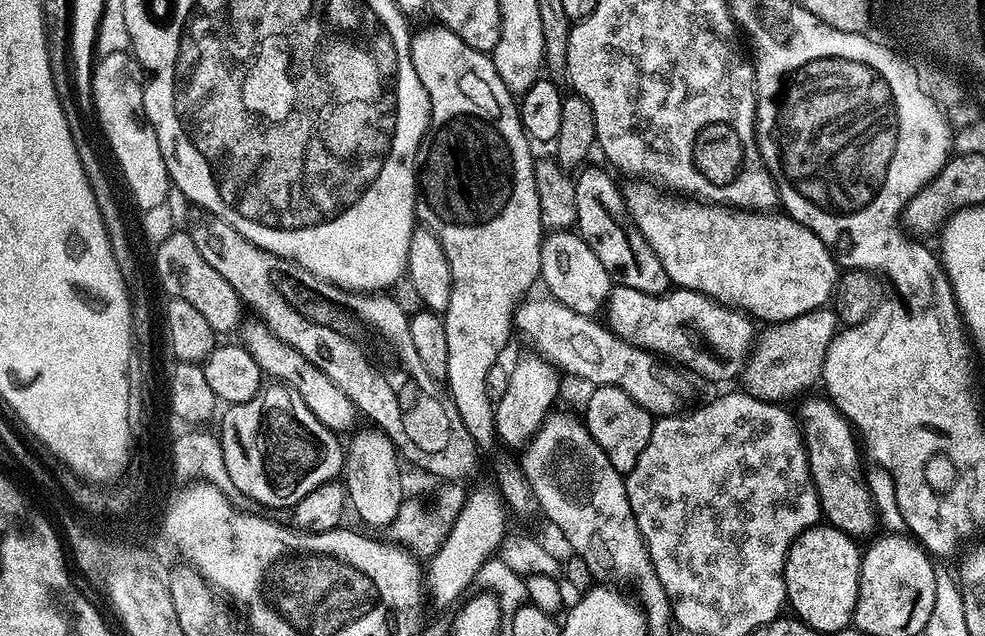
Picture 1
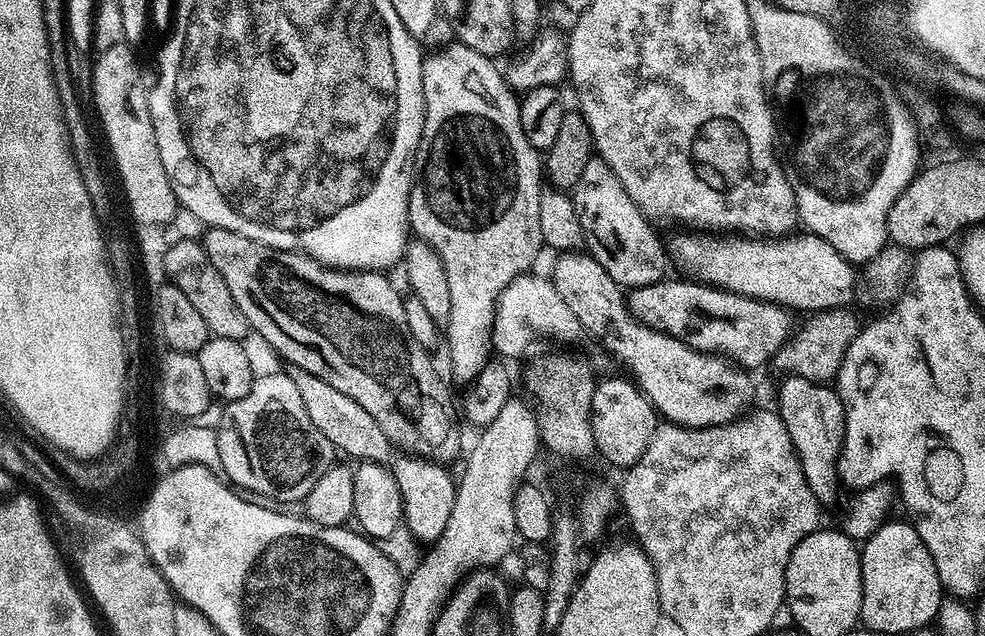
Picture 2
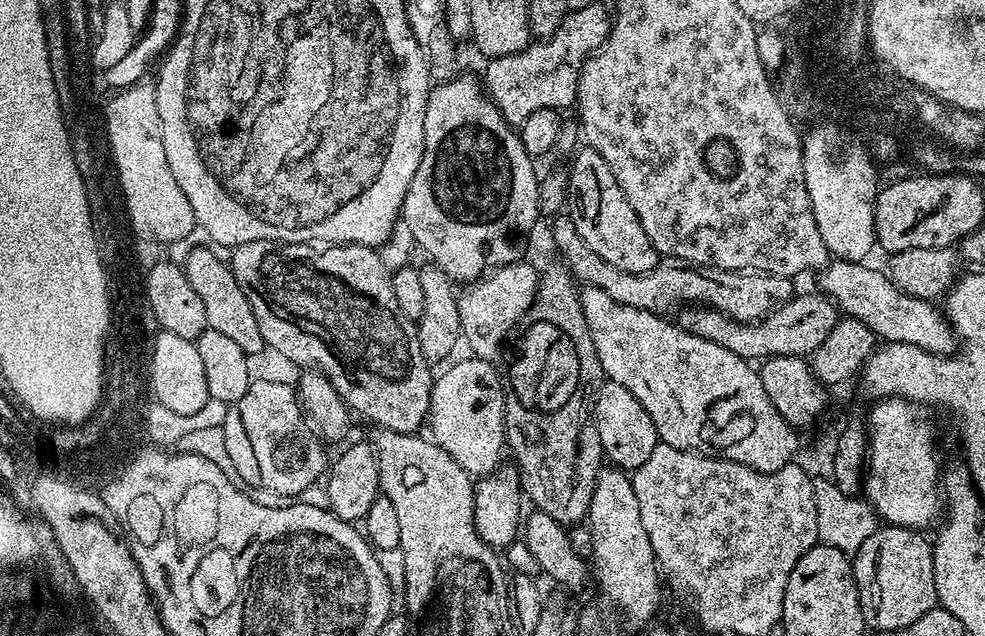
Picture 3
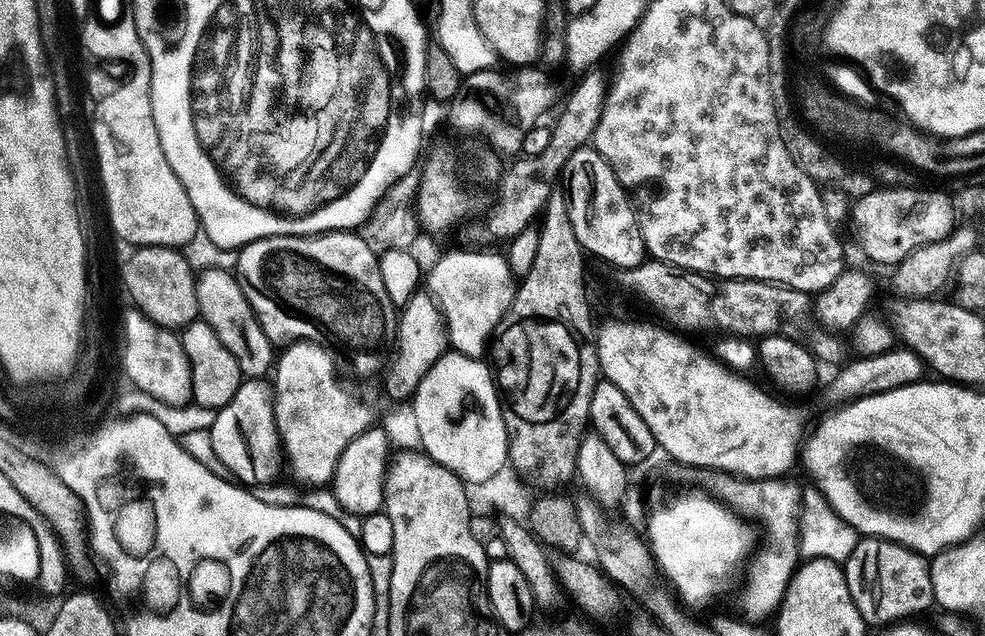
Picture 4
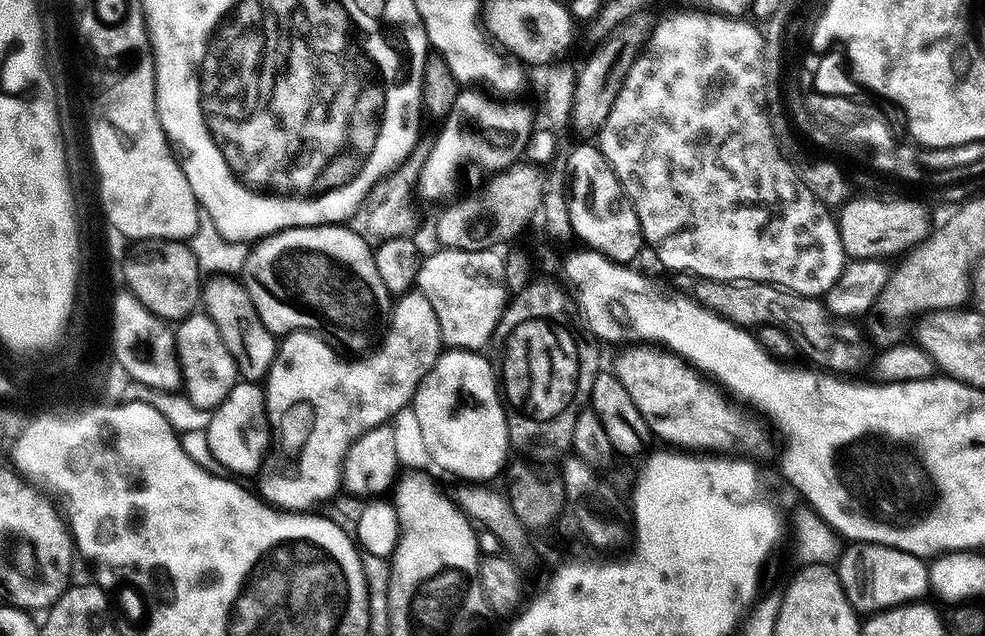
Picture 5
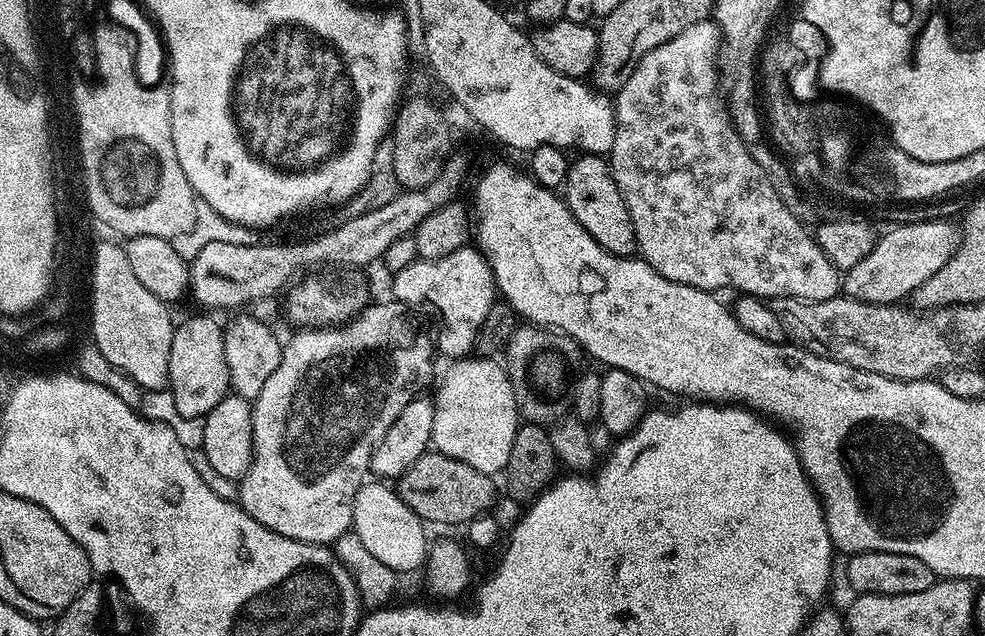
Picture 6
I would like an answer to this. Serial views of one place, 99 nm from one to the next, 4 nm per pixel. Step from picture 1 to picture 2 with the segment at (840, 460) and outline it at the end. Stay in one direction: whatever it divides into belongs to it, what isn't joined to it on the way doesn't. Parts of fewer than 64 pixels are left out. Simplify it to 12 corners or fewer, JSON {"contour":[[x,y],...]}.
{"contour":[[785,375],[775,411],[810,490],[838,489],[844,404],[835,387]]}

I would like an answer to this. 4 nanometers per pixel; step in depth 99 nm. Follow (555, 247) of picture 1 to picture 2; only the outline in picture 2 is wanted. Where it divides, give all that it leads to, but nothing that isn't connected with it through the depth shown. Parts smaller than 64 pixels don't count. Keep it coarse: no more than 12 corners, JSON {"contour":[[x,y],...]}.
{"contour":[[591,254],[550,279],[667,423],[717,428],[752,404],[725,357],[641,324]]}

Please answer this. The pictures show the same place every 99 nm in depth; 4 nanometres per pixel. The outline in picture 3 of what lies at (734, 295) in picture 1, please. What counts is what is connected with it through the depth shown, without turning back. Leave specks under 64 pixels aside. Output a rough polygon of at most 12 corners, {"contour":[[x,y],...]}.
{"contour":[[833,259],[819,291],[889,344],[939,356],[956,333],[933,301]]}

